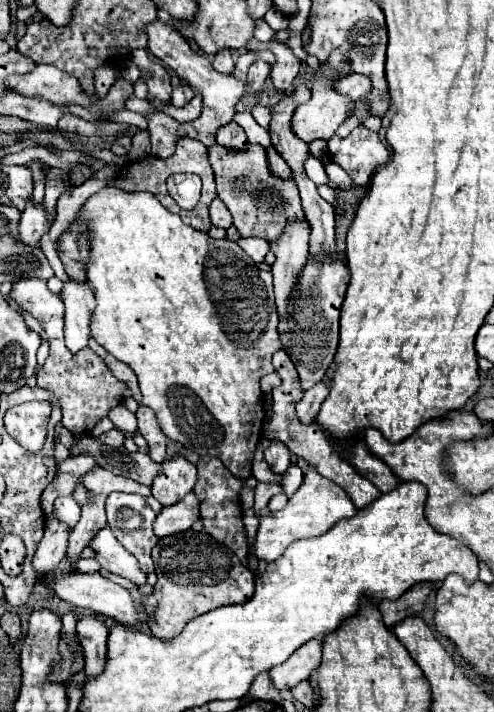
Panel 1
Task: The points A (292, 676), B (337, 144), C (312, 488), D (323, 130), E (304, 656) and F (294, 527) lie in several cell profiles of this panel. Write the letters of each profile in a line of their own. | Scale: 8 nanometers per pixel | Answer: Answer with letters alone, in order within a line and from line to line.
A E
B
C F
D

